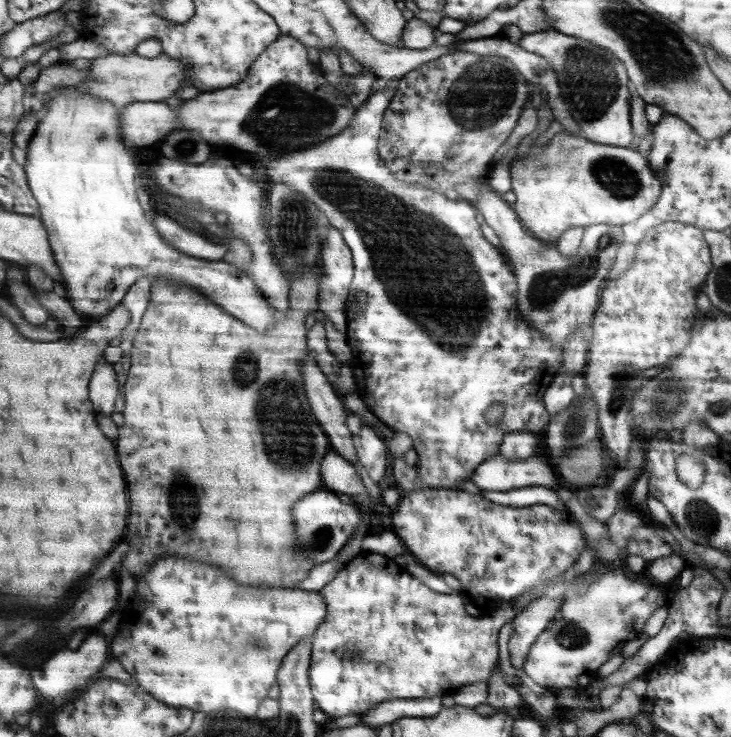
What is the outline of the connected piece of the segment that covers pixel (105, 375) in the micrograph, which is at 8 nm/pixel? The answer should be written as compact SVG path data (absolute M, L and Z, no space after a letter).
M105 358L98 363L96 374L91 383L91 398L94 401L97 412L108 417L114 416L116 396L122 390L116 379L114 363Z

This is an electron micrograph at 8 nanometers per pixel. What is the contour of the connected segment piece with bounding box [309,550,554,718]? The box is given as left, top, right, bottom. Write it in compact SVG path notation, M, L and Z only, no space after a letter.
M362 550L362 552L344 565L331 582L319 590L322 596L325 597L328 607L326 608L326 616L325 619L322 620L321 627L318 628L318 631L312 637L312 662L310 663L309 679L317 709L320 710L322 714L325 713L329 718L340 718L340 716L353 714L363 715L368 712L370 708L376 707L378 703L387 700L400 698L434 698L440 695L448 698L449 701L452 694L460 687L488 681L493 674L494 668L497 668L498 665L497 639L499 638L500 629L505 624L508 624L508 622L511 622L520 612L524 611L524 609L528 607L528 604L532 603L534 599L540 598L540 596L544 594L544 589L552 586L552 582L554 582L554 580L546 580L546 582L542 582L538 584L538 586L530 588L530 591L524 592L524 594L518 596L517 599L510 600L510 602L506 602L506 604L499 606L489 617L473 616L464 609L464 601L462 601L462 597L458 595L458 591L450 594L434 592L434 590L430 590L426 584L422 584L418 578L414 578L414 576L410 575L405 567L401 567L395 562L392 562L392 559Z

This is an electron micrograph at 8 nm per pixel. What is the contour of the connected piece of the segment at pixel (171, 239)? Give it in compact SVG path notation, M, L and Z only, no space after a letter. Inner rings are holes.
M153 214L152 220L154 227L161 233L162 239L188 256L207 261L222 261L226 251L229 250L229 245L212 244L205 237L196 234L191 229L183 228L173 219L170 220L168 216L154 216Z

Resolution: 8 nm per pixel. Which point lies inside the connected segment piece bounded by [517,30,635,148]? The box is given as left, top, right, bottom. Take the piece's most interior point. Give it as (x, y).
(593, 82)

